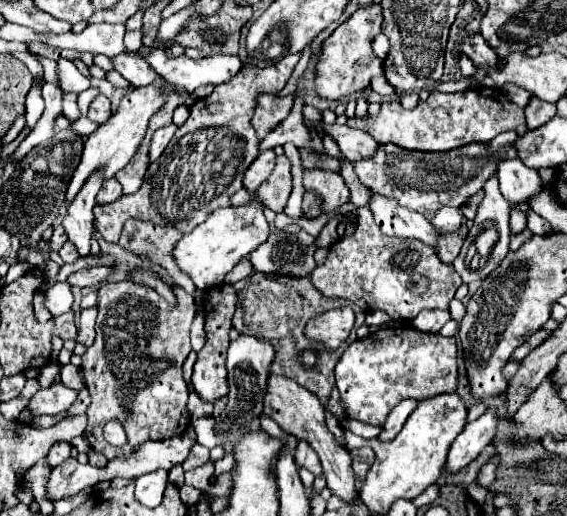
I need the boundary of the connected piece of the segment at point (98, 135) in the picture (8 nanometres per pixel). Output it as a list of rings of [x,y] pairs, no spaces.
[[[158,77],[154,83],[150,83],[148,87],[138,87],[130,93],[126,93],[126,97],[122,99],[120,107],[116,109],[116,113],[112,113],[112,117],[102,123],[84,143],[84,151],[82,151],[82,161],[80,165],[76,167],[74,171],[74,177],[68,185],[68,193],[66,193],[66,205],[72,203],[72,199],[76,197],[76,193],[80,191],[82,183],[88,179],[88,175],[92,175],[96,169],[104,169],[104,175],[106,179],[114,177],[120,169],[124,169],[130,159],[134,157],[134,153],[138,151],[144,135],[146,135],[146,129],[148,129],[148,123],[152,119],[154,113],[158,113],[164,103],[168,101],[168,97],[172,93],[178,93],[178,95],[188,95],[188,91],[184,87],[176,87],[174,83],[170,83],[168,79],[164,77]]]

